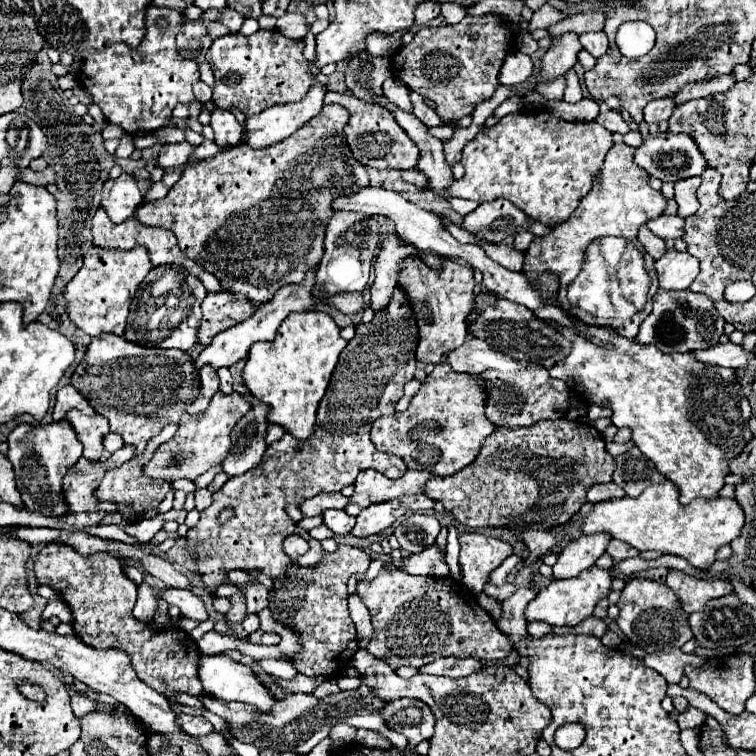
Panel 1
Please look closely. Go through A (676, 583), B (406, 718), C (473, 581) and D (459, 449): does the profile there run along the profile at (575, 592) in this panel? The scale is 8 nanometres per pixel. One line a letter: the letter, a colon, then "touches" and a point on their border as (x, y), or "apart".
A: apart
B: apart
C: apart
D: apart

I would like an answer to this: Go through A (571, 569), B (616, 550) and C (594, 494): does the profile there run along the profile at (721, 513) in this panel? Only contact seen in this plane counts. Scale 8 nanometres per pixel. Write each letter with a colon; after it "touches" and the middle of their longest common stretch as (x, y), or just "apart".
A: touches (598, 532)
B: touches (626, 543)
C: touches (610, 499)

